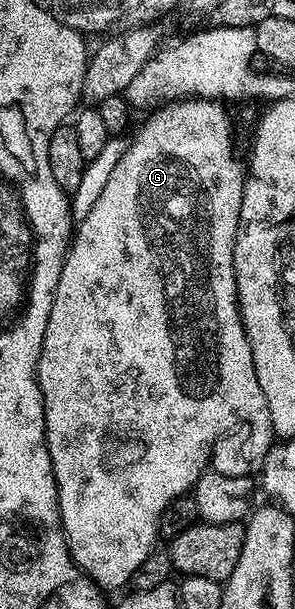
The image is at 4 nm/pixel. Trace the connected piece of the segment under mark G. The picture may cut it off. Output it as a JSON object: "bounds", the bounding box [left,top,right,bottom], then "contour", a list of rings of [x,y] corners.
{"bounds":[35,96,271,592],"contour":[[[188,96],[182,100],[168,102],[156,109],[155,114],[139,131],[135,134],[135,139],[130,139],[125,156],[113,168],[113,176],[105,183],[105,189],[101,191],[101,196],[97,199],[97,204],[89,208],[85,217],[78,219],[77,225],[73,230],[73,237],[69,243],[67,257],[63,260],[61,276],[57,284],[57,292],[53,296],[53,308],[49,312],[49,324],[45,324],[45,340],[43,341],[43,351],[39,357],[39,363],[35,369],[35,381],[39,384],[39,392],[43,401],[43,416],[45,418],[45,440],[49,448],[49,460],[53,466],[53,476],[57,484],[57,500],[59,501],[59,519],[63,525],[63,534],[67,538],[67,547],[71,553],[71,558],[75,565],[104,592],[110,590],[122,591],[130,583],[133,572],[145,561],[145,556],[156,549],[157,539],[159,538],[159,521],[161,512],[173,500],[184,497],[194,487],[195,481],[203,475],[208,469],[211,461],[211,449],[214,442],[229,429],[239,425],[239,421],[249,418],[251,421],[258,422],[260,429],[270,427],[271,417],[269,408],[265,400],[265,392],[261,392],[261,384],[257,384],[257,372],[253,368],[253,352],[249,348],[247,333],[243,328],[243,321],[239,316],[239,298],[235,295],[235,265],[233,264],[233,252],[235,251],[235,237],[239,231],[239,217],[241,216],[241,200],[243,199],[243,184],[245,181],[245,166],[235,159],[235,138],[231,135],[231,118],[227,115],[227,110],[222,101],[214,98],[199,98]]]}

